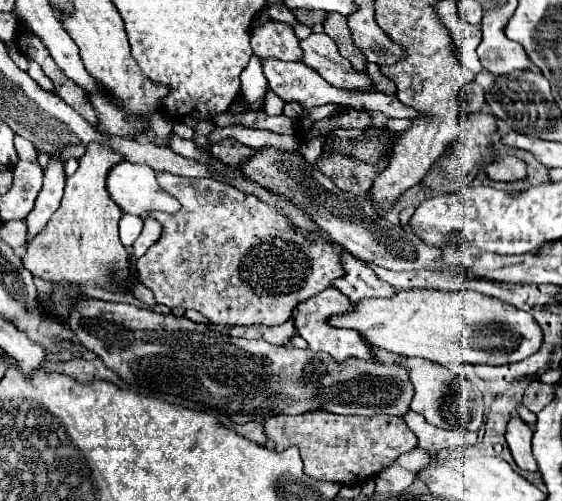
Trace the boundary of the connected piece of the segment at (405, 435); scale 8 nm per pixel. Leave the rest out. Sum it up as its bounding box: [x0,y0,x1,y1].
[263,411,417,485]

